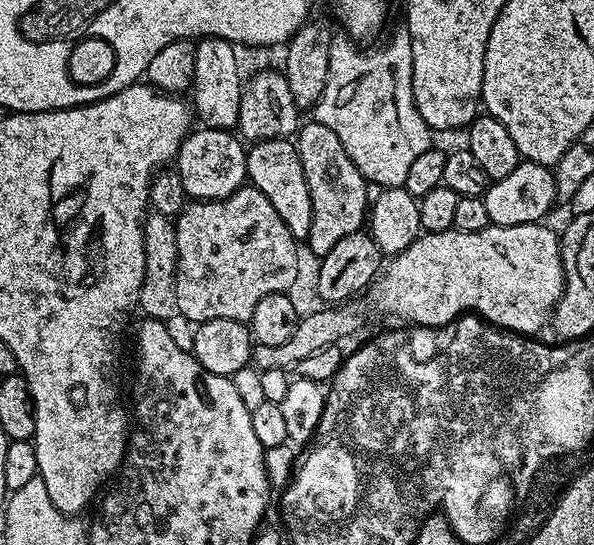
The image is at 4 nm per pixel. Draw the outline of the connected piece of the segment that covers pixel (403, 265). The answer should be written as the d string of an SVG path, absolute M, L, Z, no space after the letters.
M545 222L529 223L528 225L504 225L503 227L488 226L480 229L476 233L464 233L463 231L448 230L440 233L422 233L408 249L404 249L400 254L393 256L383 266L380 274L375 278L372 286L369 288L368 295L378 302L378 307L382 311L387 311L390 315L399 315L402 321L410 325L420 327L442 327L445 323L451 323L463 313L477 312L487 323L499 328L505 329L511 333L521 333L523 336L530 337L542 326L551 322L554 314L554 307L558 304L558 299L562 296L564 290L564 276L562 273L562 245L560 242L559 232L553 231L552 228L546 227Z

